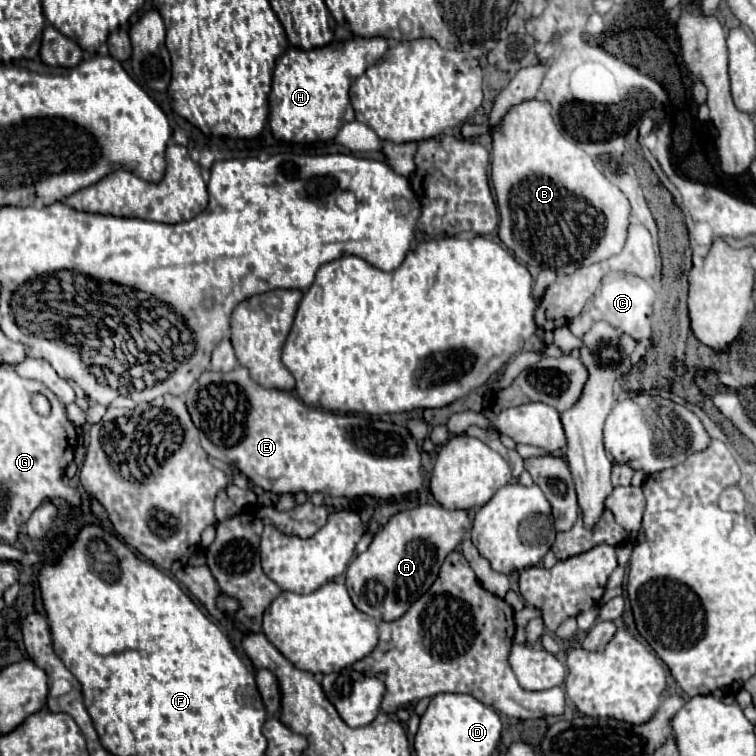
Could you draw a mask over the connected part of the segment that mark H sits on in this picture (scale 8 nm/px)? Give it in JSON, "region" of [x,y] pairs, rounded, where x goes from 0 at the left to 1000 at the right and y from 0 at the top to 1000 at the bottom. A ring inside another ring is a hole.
{"region":[[[466,49],[455,54],[439,54],[421,65],[392,65],[384,62],[368,81],[360,99],[360,120],[357,120],[357,168],[365,184],[386,187],[386,189],[415,189],[415,187],[437,187],[444,181],[447,171],[455,163],[468,160],[468,144],[463,139],[463,110],[476,102],[492,83],[503,81],[513,65],[513,54],[508,49]]]}

